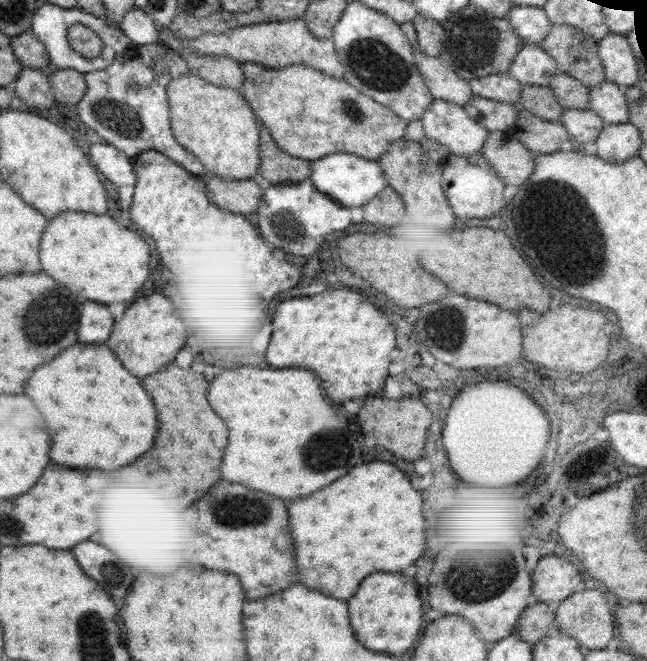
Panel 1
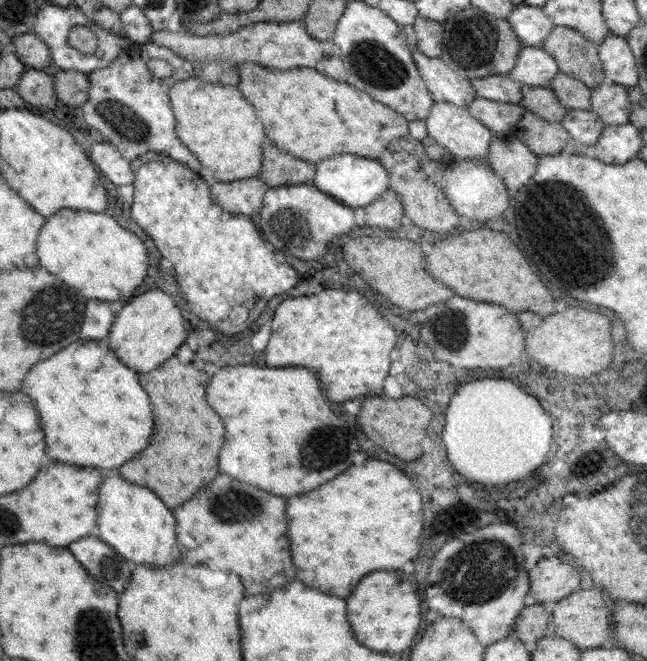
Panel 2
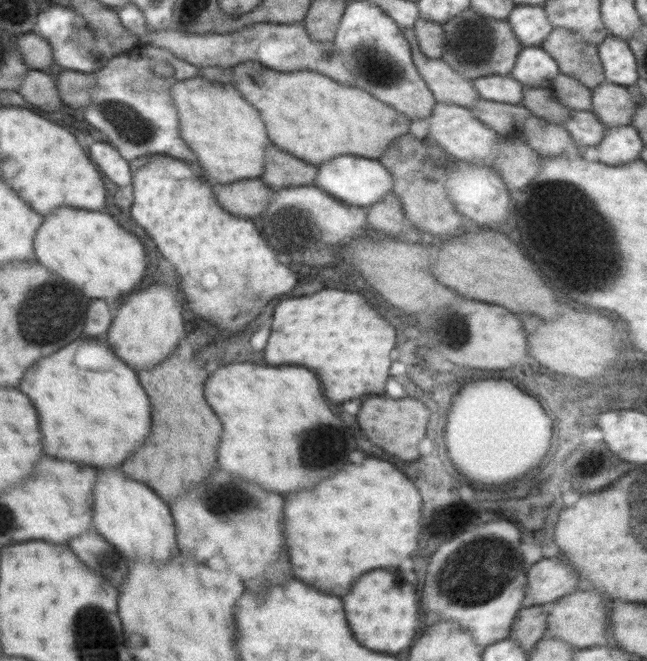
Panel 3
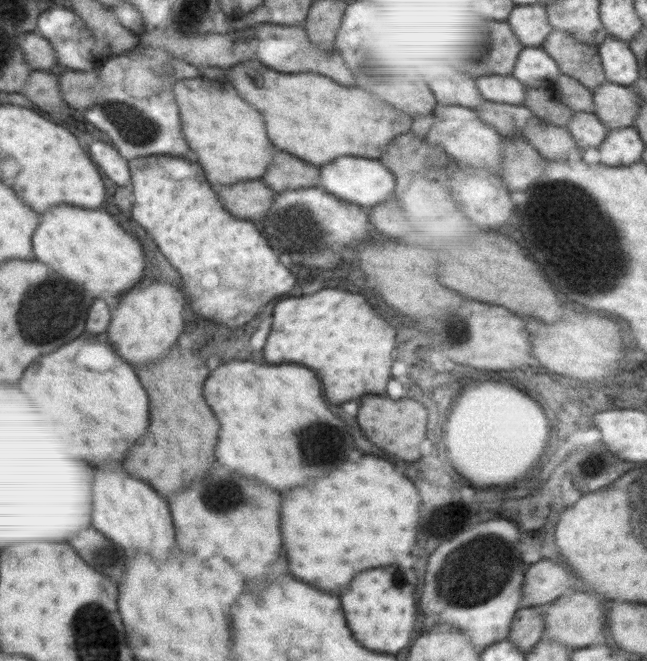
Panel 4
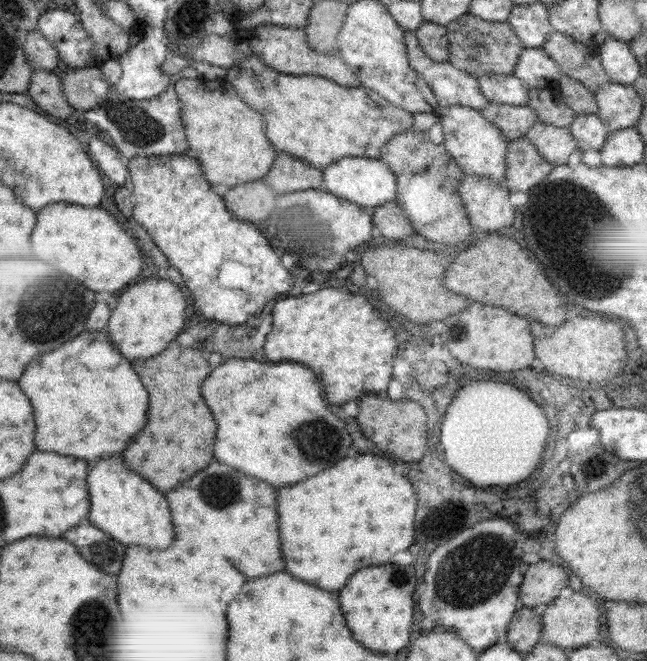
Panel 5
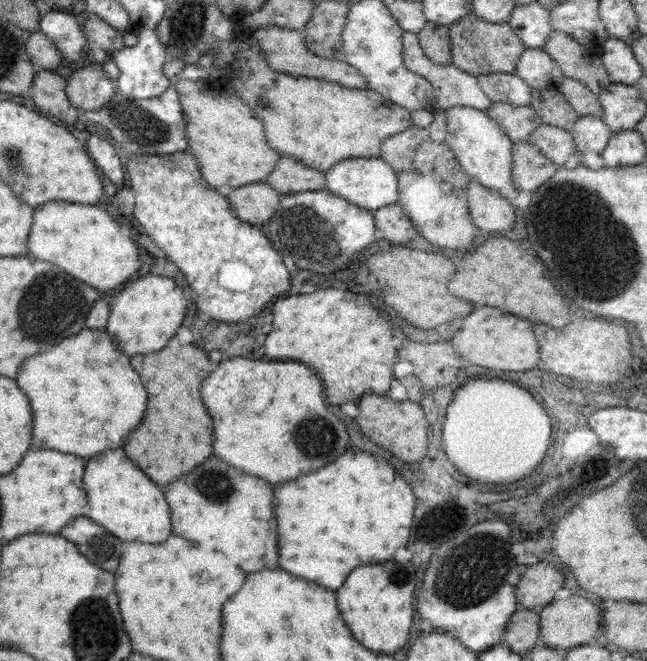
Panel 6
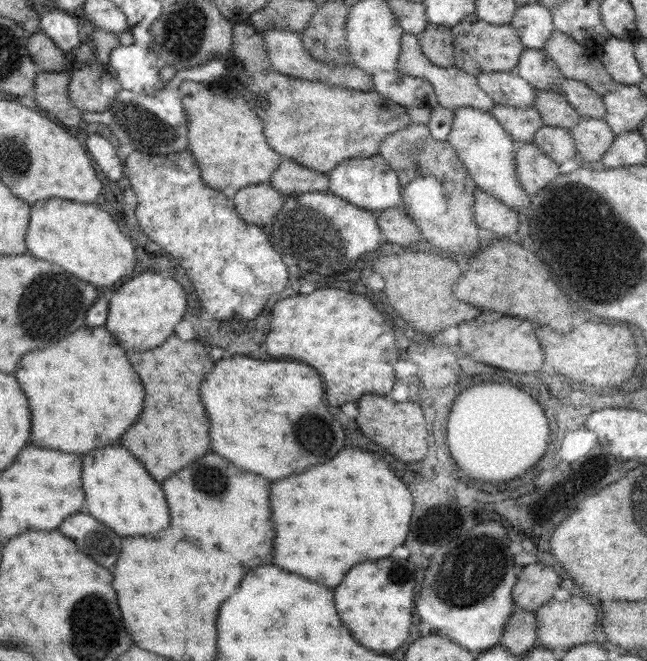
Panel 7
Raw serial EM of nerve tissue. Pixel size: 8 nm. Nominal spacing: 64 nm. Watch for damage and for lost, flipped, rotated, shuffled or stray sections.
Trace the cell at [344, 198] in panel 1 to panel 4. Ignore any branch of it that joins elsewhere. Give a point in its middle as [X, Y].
[363, 181]

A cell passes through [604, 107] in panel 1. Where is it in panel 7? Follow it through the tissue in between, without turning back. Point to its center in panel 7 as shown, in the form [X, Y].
[625, 105]

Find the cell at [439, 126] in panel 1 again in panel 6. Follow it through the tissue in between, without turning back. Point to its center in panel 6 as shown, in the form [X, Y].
[484, 150]

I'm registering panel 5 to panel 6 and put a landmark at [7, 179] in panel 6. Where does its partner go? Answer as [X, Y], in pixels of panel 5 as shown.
[7, 179]

